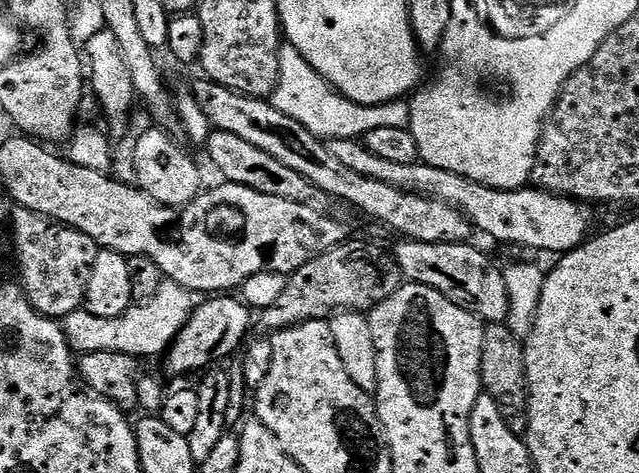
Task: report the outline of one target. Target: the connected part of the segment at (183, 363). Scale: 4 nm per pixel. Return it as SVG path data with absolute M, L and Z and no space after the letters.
M235 296L208 297L196 305L185 328L181 328L175 341L168 347L165 355L168 372L191 374L194 370L206 371L212 365L210 362L214 358L223 358L226 354L233 353L235 349L238 351L244 345L245 339L248 337L248 335L246 336L247 329L250 326L253 326L253 311L246 302Z

